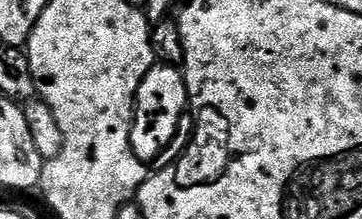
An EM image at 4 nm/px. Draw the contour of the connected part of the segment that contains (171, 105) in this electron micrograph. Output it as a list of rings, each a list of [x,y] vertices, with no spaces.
[[[156,63],[149,73],[142,78],[141,85],[135,94],[134,121],[130,131],[130,147],[145,164],[150,164],[159,153],[167,148],[179,125],[181,115],[188,108],[187,83],[184,81],[183,72],[178,67]]]

